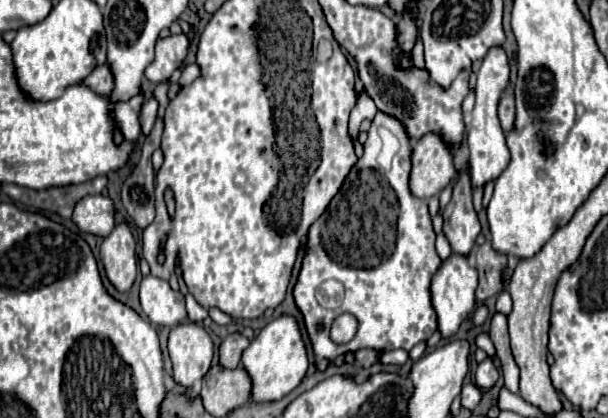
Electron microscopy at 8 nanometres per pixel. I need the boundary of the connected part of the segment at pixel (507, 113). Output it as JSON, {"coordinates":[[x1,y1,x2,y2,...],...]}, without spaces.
{"coordinates":[[503,95,499,101,499,121,505,133,509,133,513,129,515,123,515,99,509,95]]}

